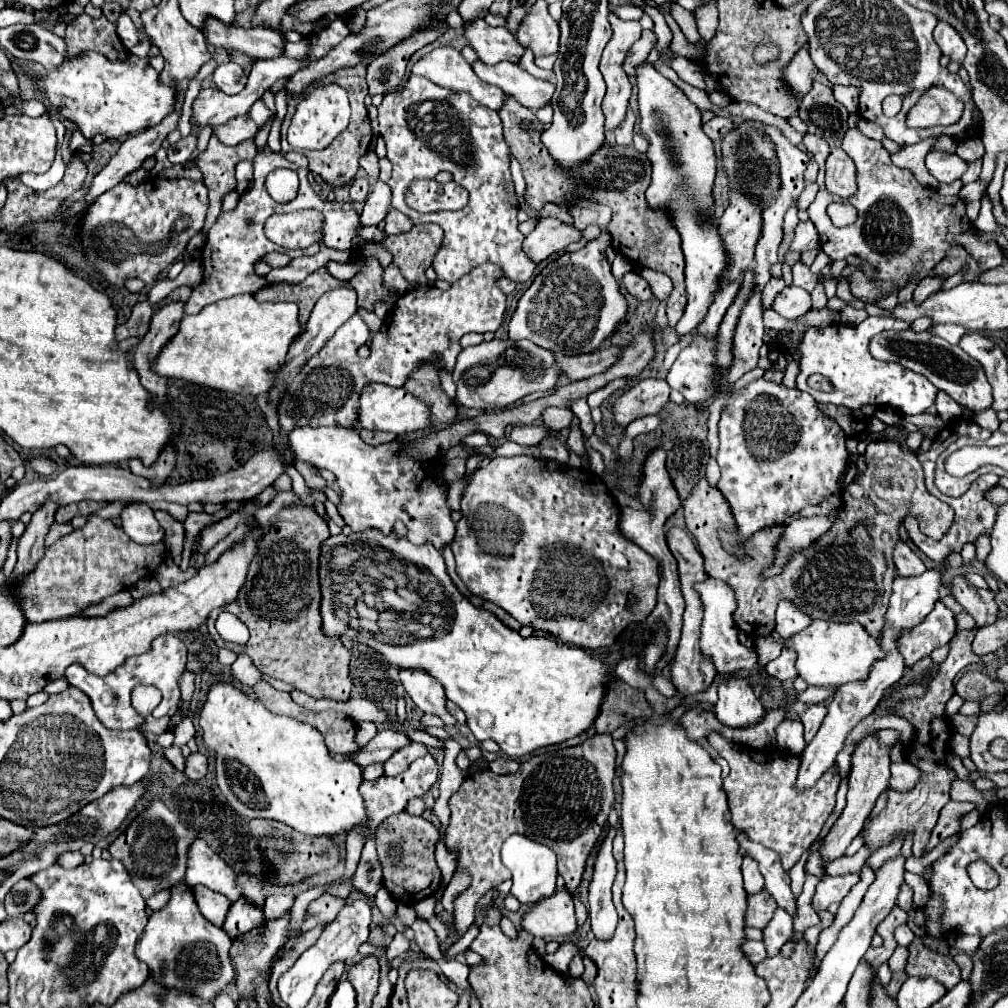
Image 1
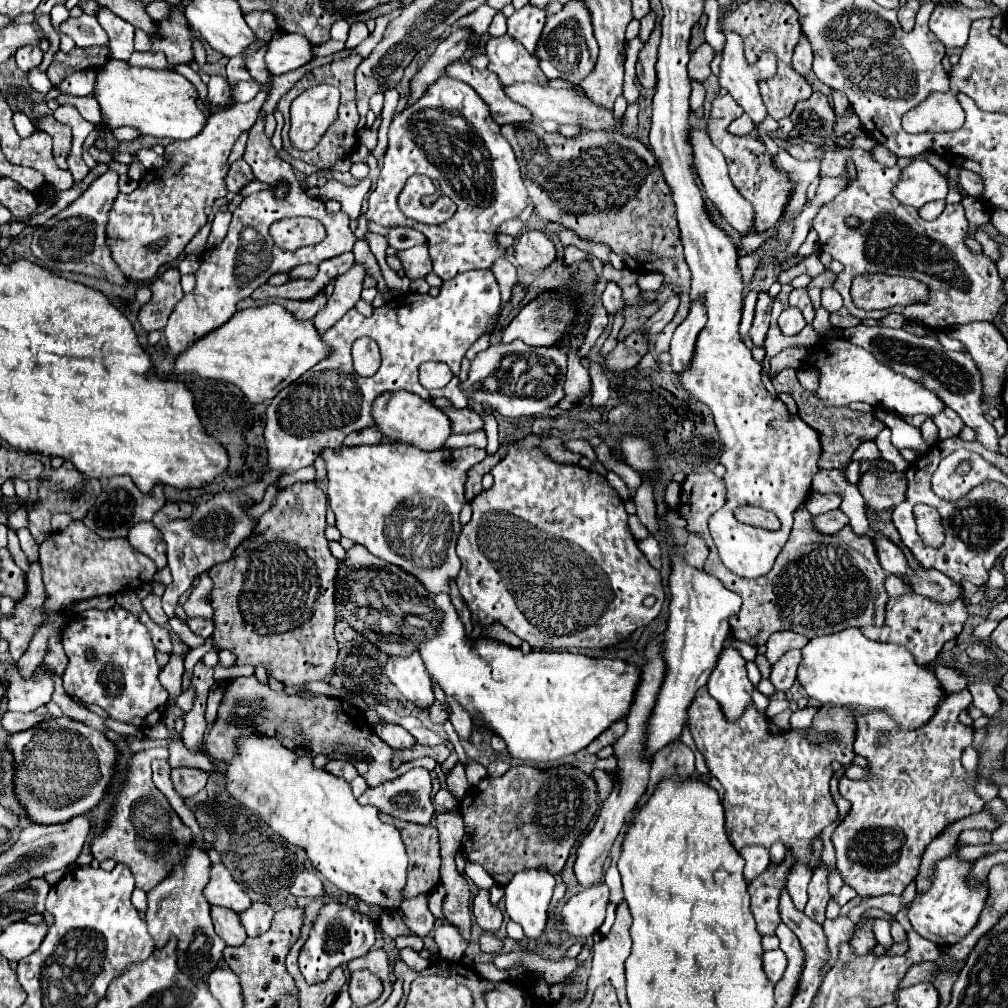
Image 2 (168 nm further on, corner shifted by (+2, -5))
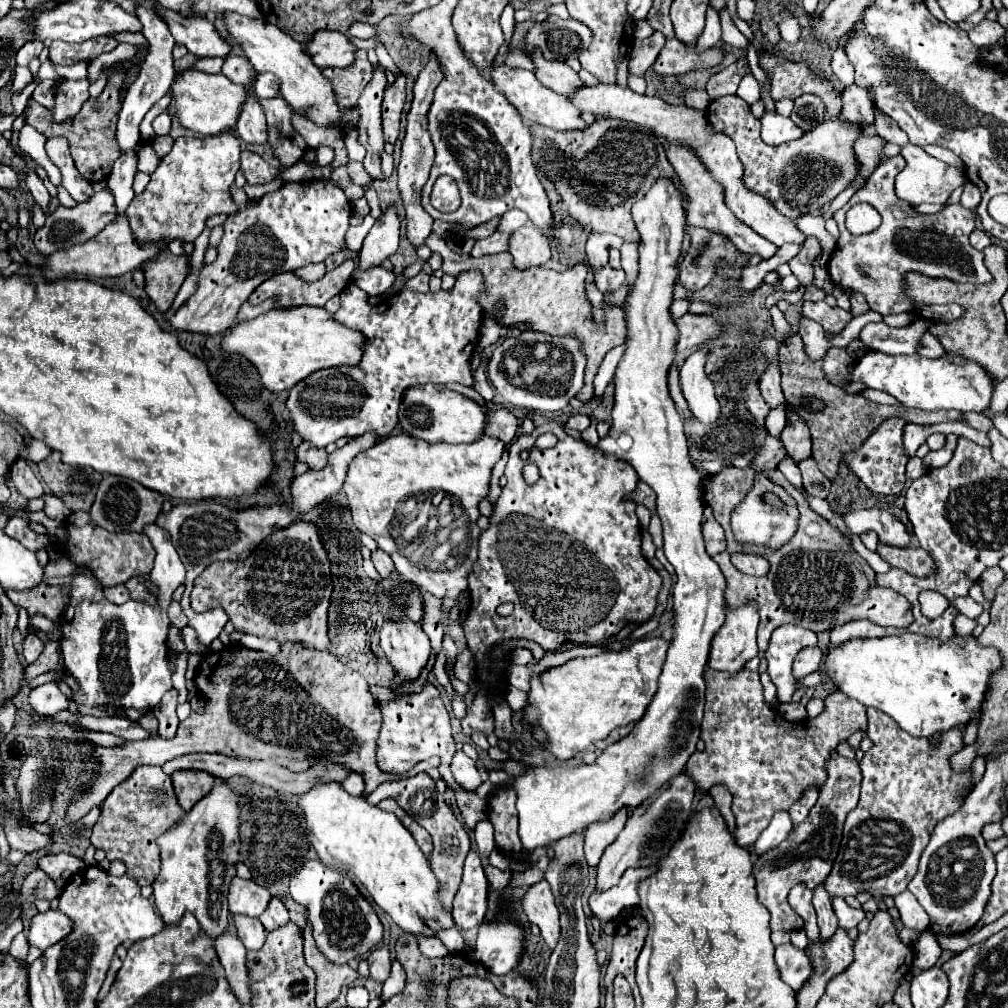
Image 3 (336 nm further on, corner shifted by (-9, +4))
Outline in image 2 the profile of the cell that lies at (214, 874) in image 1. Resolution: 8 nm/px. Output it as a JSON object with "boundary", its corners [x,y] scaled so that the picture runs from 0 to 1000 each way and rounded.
{"boundary":[[[221,857],[209,859],[209,873],[205,875],[201,887],[207,897],[229,901],[235,907],[239,907],[249,897],[249,891],[241,885],[239,877],[229,871],[227,863]]]}

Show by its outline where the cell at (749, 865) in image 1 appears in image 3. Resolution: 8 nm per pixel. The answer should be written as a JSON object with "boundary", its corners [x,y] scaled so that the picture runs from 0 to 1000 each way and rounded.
{"boundary":[[[770,805],[770,809],[766,811],[764,818],[758,822],[758,826],[754,828],[754,832],[748,836],[746,840],[746,850],[754,850],[754,846],[774,838],[786,824],[786,813],[784,813],[784,807],[782,805]]]}

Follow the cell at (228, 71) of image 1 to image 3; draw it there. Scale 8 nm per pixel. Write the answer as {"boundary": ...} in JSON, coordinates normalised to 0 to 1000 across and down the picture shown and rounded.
{"boundary":[[[258,72],[254,82],[252,82],[252,92],[258,98],[270,98],[274,96],[278,90],[278,80],[274,74],[266,74],[266,72]]]}

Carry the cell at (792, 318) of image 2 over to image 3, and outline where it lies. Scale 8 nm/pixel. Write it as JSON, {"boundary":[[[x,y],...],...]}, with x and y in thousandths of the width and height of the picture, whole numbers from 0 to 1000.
{"boundary":[[[798,316],[792,320],[792,330],[796,332],[796,340],[800,346],[800,352],[806,358],[813,358],[819,354],[819,350],[823,348],[825,340],[819,336],[817,326],[812,320],[806,320],[804,316]]]}

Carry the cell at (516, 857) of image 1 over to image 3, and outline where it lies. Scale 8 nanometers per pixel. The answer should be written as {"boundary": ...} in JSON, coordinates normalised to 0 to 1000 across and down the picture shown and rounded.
{"boundary":[[[536,874],[528,878],[518,892],[518,900],[524,914],[536,920],[538,932],[544,938],[544,941],[550,943],[556,932],[556,916],[554,916],[554,902],[548,892],[548,884],[544,876]]]}

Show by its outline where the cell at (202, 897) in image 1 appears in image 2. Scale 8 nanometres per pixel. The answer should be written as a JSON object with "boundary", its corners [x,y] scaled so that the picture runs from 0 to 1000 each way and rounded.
{"boundary":[[[209,899],[209,911],[213,925],[217,927],[217,931],[223,933],[225,938],[235,938],[243,935],[243,923],[239,921],[237,909],[231,903],[221,899]]]}

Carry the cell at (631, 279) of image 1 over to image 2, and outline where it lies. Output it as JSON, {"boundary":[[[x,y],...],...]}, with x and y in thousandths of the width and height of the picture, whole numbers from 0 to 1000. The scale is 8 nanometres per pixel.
{"boundary":[[[602,280],[600,282],[600,288],[596,292],[596,300],[598,300],[598,304],[600,304],[600,308],[604,312],[610,312],[612,308],[620,308],[620,304],[622,304],[620,298],[618,298],[616,284],[610,282],[610,280]]]}

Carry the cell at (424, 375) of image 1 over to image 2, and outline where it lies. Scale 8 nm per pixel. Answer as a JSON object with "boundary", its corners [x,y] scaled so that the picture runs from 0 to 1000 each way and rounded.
{"boundary":[[[428,397],[432,403],[436,403],[438,409],[441,409],[441,413],[445,413],[447,417],[447,425],[451,431],[461,431],[461,429],[469,429],[469,427],[475,427],[479,425],[479,417],[473,409],[469,409],[467,405],[449,405],[447,401],[439,401],[439,399],[434,399],[434,397]]]}

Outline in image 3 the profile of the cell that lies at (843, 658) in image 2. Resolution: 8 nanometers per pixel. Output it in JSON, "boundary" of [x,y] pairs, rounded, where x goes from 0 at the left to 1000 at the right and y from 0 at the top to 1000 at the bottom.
{"boundary":[[[899,628],[891,632],[875,634],[851,634],[833,642],[823,642],[819,650],[821,672],[829,676],[829,682],[841,691],[869,701],[883,709],[897,725],[907,731],[923,731],[927,725],[942,725],[946,721],[960,721],[970,709],[974,709],[974,697],[978,693],[980,678],[986,666],[994,662],[994,650],[986,642],[972,640],[964,630],[946,630],[940,636],[931,636],[919,630]]]}

